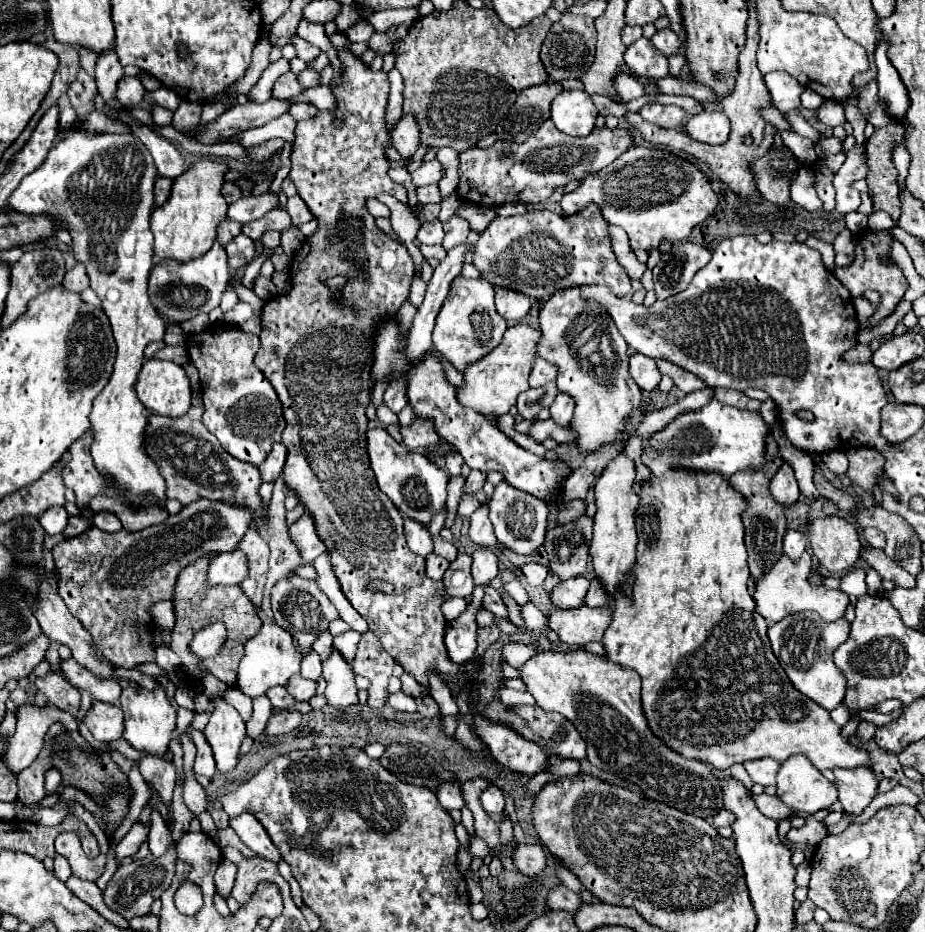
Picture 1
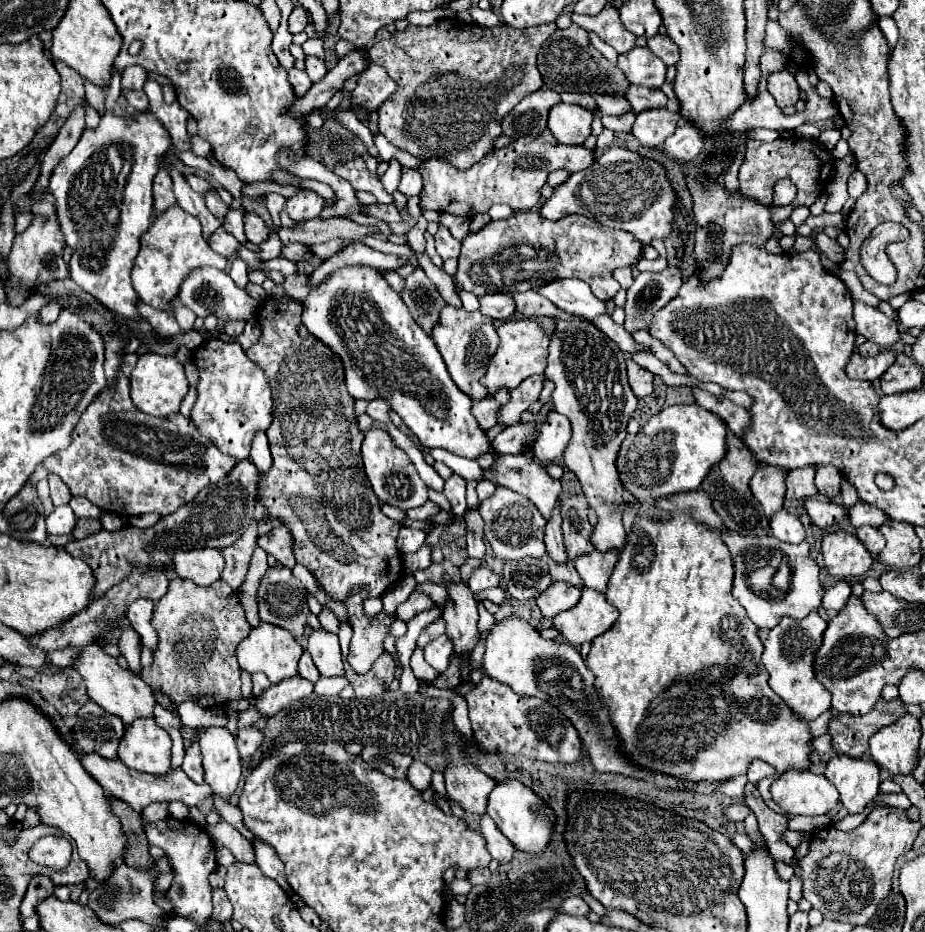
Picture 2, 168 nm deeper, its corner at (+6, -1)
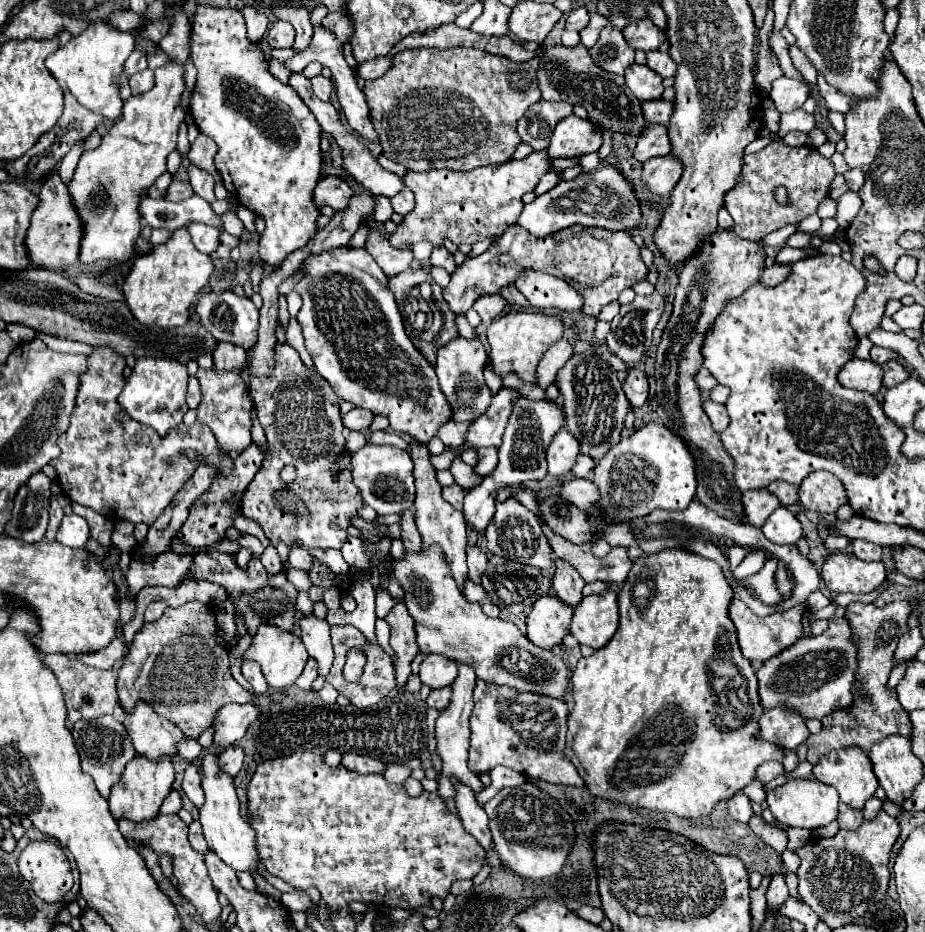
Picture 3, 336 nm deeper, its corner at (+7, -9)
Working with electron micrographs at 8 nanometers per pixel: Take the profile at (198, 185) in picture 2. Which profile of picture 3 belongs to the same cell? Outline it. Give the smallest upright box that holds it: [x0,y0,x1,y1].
[166,180,194,202]

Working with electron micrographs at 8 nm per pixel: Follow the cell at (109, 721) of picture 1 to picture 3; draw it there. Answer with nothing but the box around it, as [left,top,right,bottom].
[72,716,136,798]

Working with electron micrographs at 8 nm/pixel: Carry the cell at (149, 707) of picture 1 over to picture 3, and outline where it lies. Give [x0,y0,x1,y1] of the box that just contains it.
[108,756,174,824]

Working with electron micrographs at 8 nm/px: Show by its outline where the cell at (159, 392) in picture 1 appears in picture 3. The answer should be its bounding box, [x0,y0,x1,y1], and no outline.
[118,358,188,436]

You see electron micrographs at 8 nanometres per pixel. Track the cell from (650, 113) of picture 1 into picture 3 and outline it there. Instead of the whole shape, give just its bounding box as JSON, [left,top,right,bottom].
[634,124,670,162]

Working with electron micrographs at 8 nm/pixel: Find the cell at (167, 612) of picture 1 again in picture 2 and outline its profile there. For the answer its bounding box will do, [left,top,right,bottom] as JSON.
[127,600,153,630]

